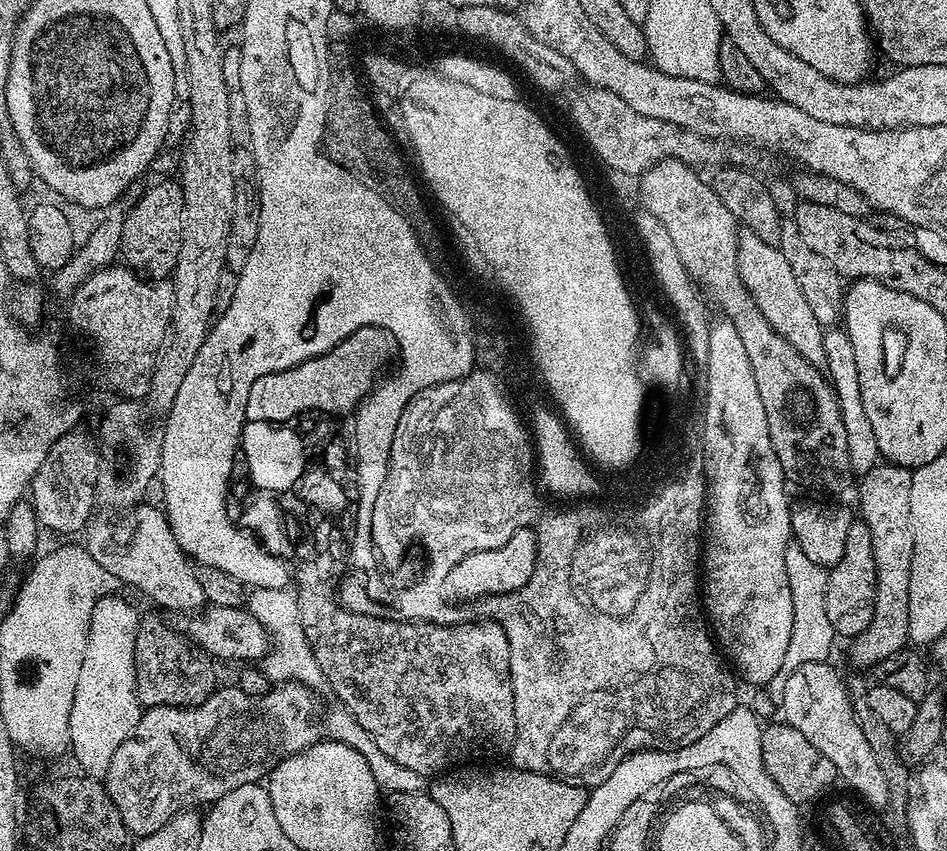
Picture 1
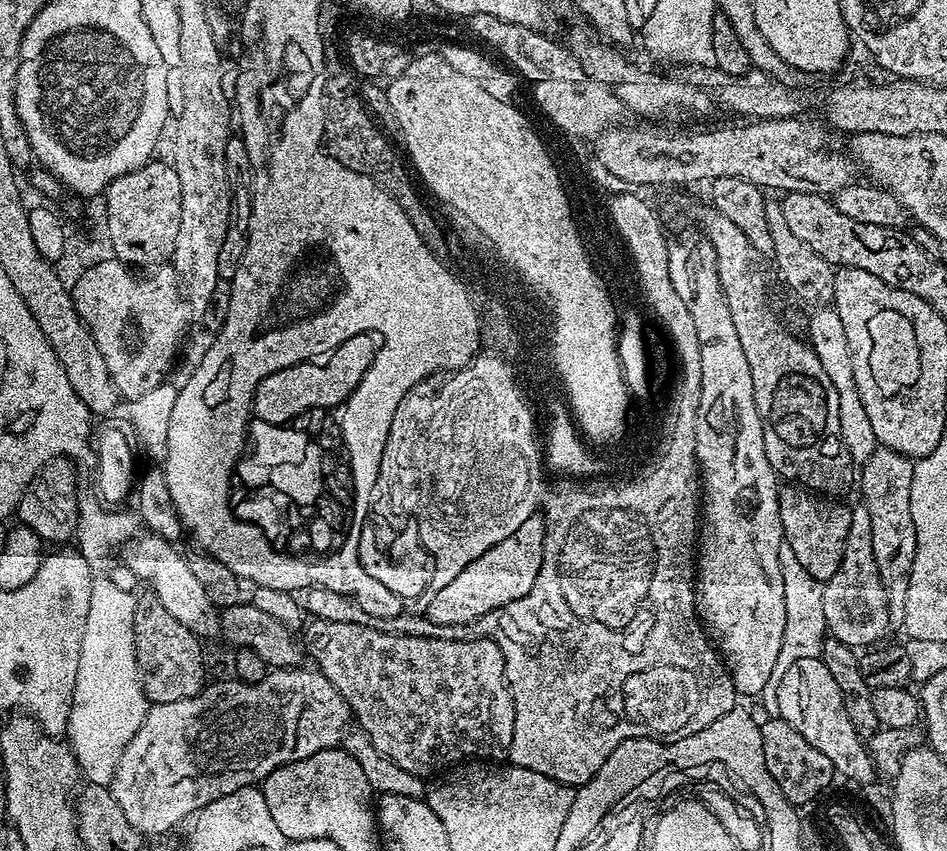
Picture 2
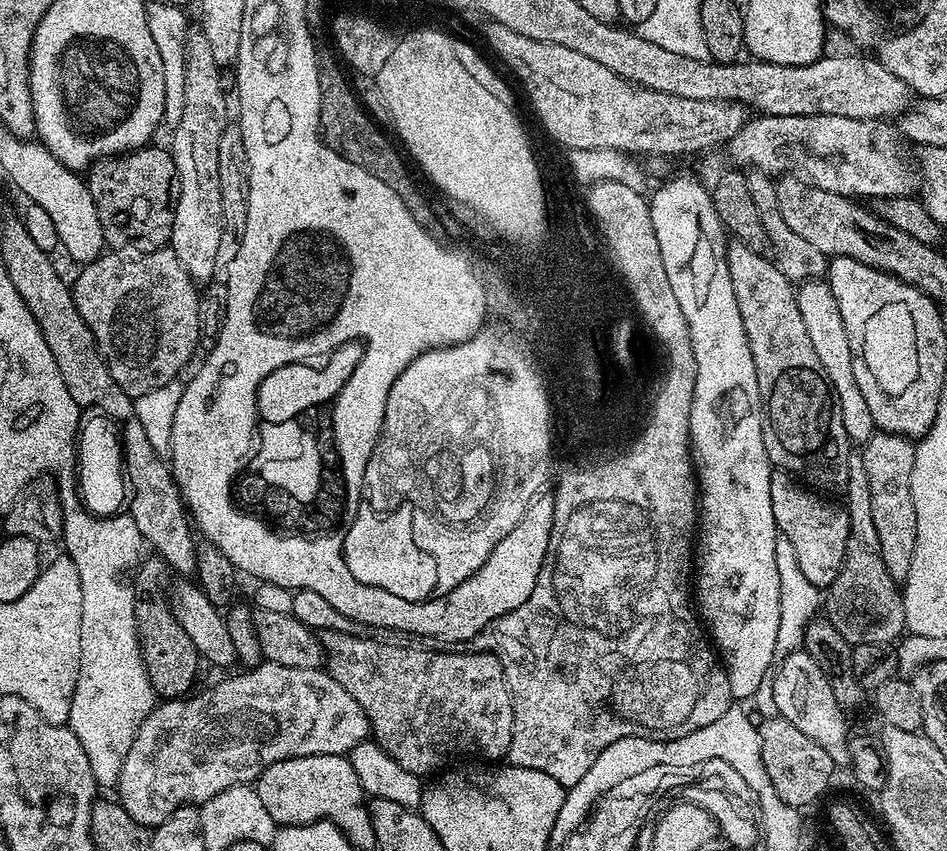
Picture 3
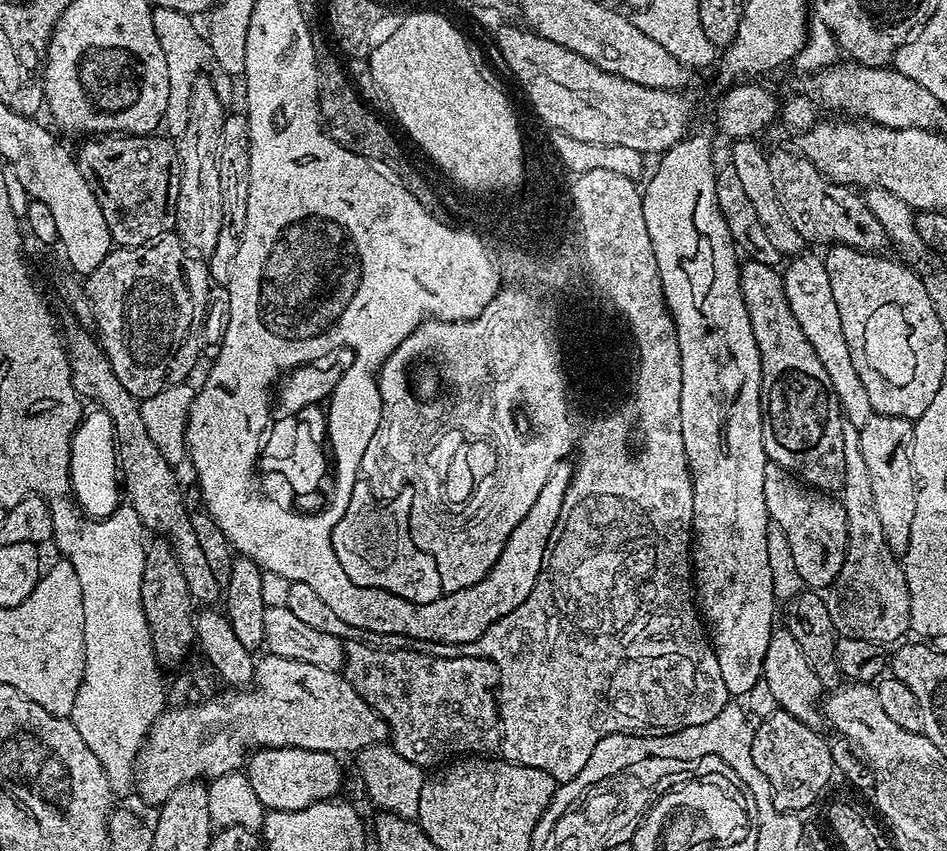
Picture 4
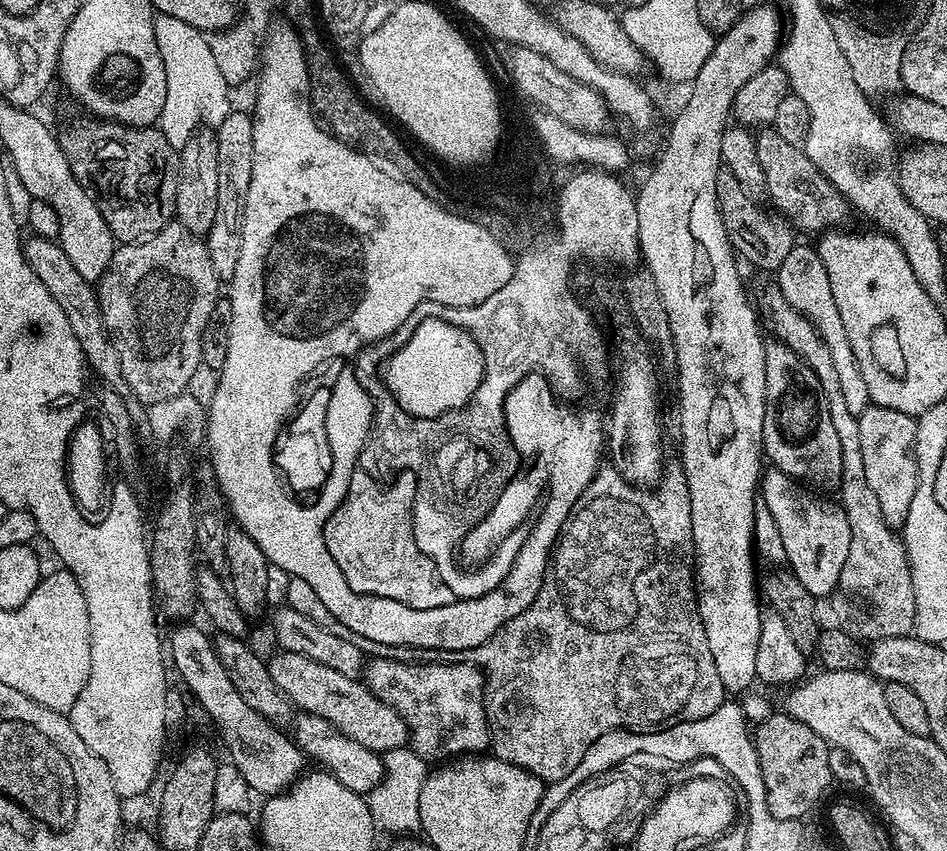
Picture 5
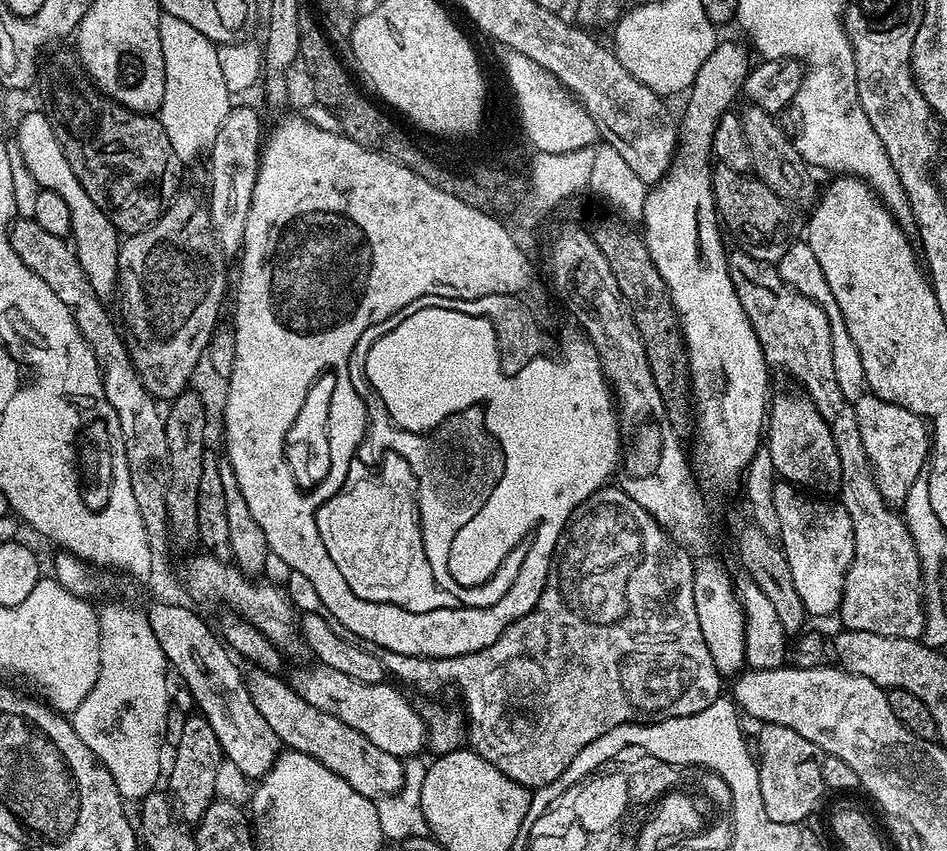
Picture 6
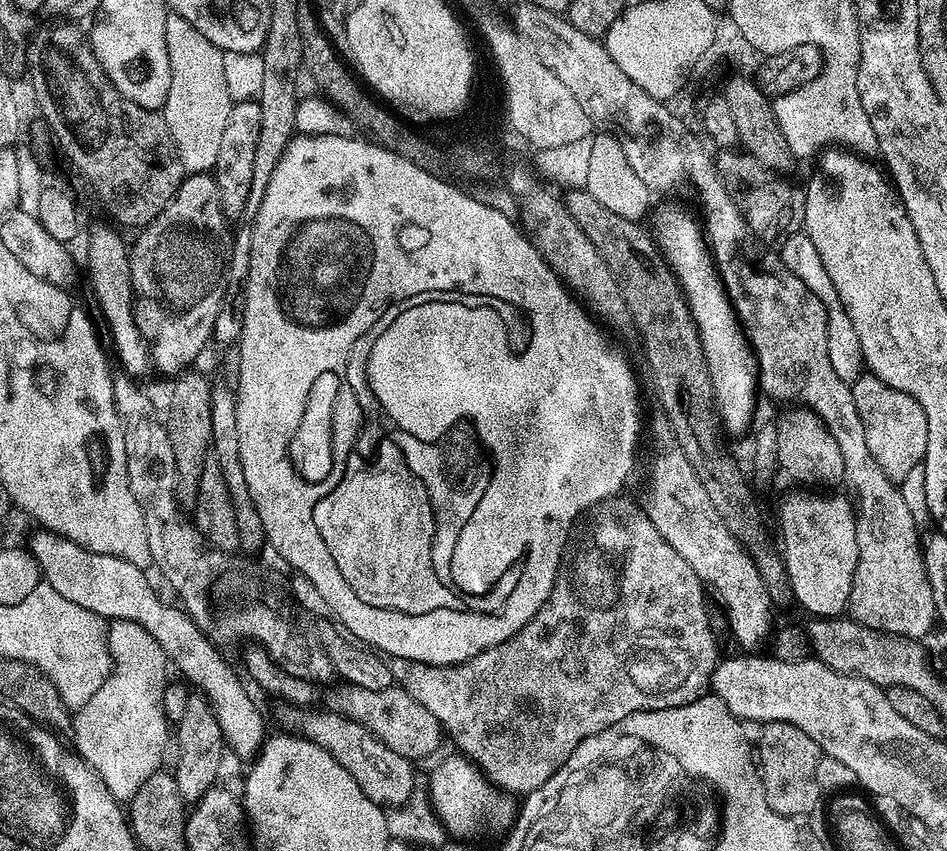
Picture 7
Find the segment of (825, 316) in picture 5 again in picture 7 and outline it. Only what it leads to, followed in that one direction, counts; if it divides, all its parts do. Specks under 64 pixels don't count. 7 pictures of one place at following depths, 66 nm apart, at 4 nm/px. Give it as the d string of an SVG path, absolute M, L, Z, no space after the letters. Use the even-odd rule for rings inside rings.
M803 230L793 232L779 245L778 255L785 266L823 302L826 310L826 350L830 353L830 366L834 366L834 374L838 374L842 382L853 384L866 368L862 346L858 346L858 330L854 330L854 322L850 322L834 290L834 282L830 282L830 274L826 274L826 266L822 266L822 258L818 258L814 242L810 242Z

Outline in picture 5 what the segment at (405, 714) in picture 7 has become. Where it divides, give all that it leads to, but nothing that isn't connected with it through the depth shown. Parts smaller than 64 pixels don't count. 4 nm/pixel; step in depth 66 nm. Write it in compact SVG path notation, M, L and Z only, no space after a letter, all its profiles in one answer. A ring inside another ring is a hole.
M283 650L277 653L273 660L267 661L268 669L274 682L297 709L326 718L326 722L346 734L346 738L354 738L354 742L362 742L362 746L381 754L409 743L408 727L398 710L374 695L367 684L346 674L338 674L338 670L322 666L322 662L314 662L309 656Z

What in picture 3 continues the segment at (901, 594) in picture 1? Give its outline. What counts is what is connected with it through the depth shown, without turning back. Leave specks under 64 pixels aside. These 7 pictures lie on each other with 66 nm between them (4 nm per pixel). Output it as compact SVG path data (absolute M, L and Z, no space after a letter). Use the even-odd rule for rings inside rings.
M878 430L862 445L866 478L870 478L870 514L874 514L874 530L878 530L882 562L886 562L890 578L898 582L908 579L918 538L914 498L910 494L910 470L914 470L915 453L913 441L909 437L893 432Z

